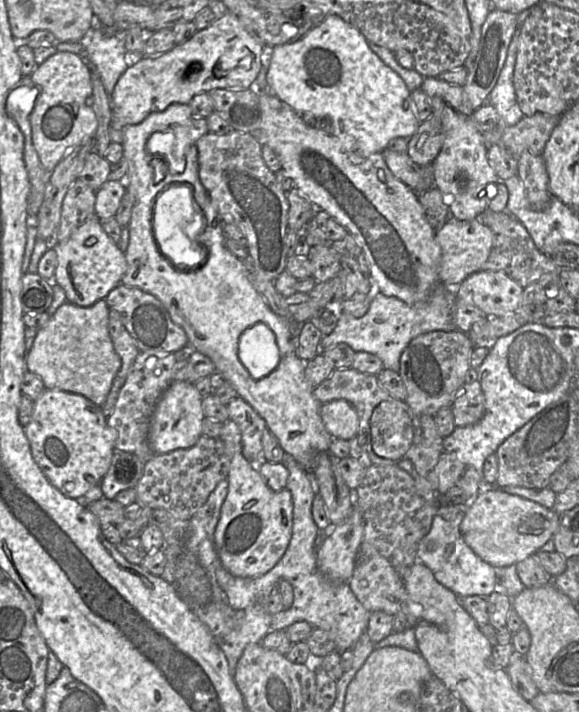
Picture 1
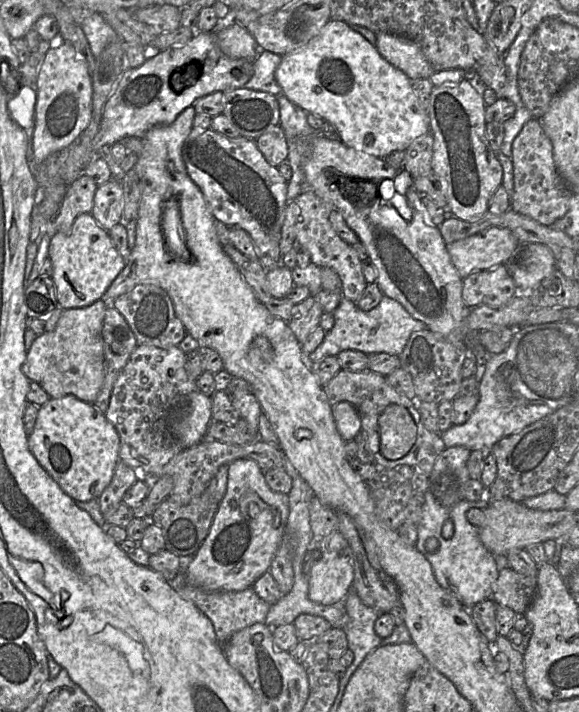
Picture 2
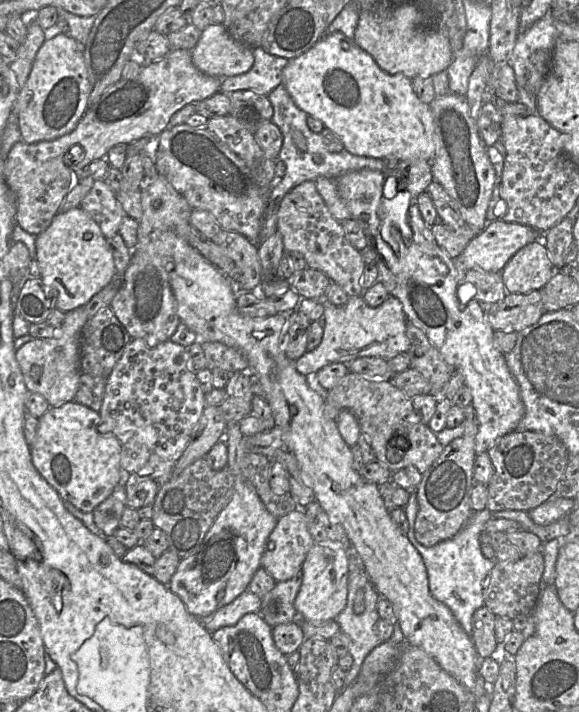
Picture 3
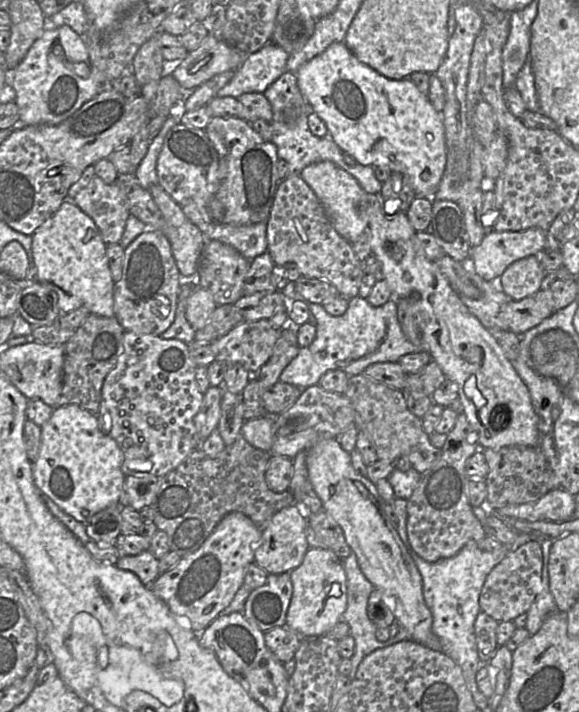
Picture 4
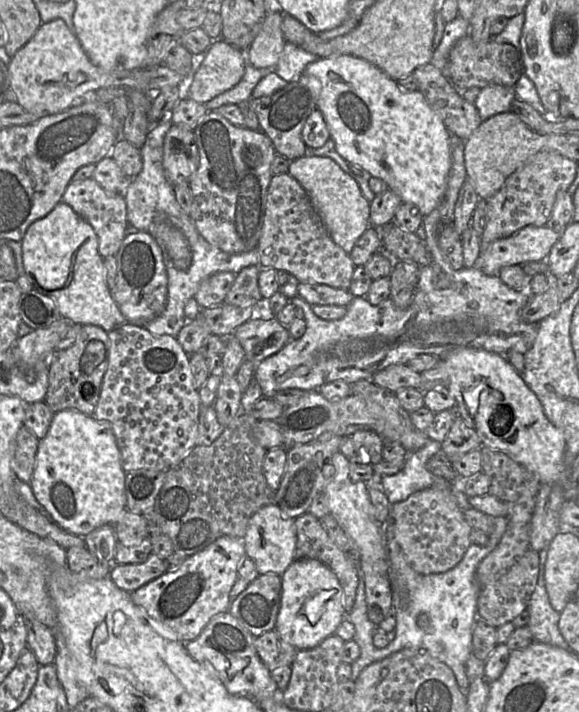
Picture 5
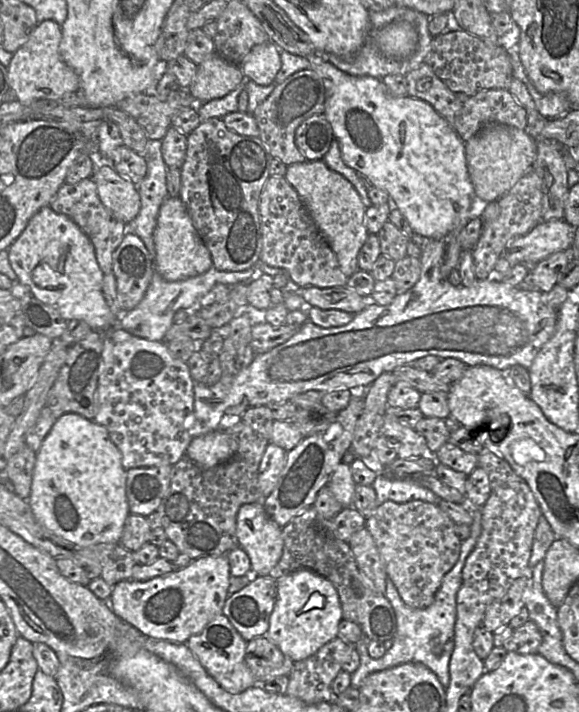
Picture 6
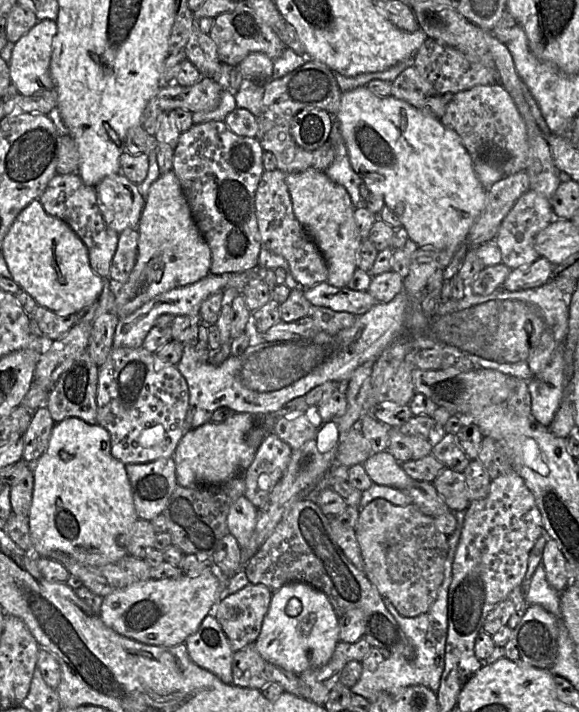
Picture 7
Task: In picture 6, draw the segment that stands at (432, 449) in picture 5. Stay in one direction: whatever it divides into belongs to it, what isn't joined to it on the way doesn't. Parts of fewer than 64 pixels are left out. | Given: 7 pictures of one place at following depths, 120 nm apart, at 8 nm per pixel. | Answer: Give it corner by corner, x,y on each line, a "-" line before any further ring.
379,473
372,487
376,492
379,505
385,501
405,503
414,500
438,505
442,501
439,496
422,486
414,477
392,477

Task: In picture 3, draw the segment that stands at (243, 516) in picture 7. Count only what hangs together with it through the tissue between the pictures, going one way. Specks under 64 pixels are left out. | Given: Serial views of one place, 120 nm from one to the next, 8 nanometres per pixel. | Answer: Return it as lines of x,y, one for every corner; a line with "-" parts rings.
304,507
278,519
261,558
264,568
278,582
294,577
314,545

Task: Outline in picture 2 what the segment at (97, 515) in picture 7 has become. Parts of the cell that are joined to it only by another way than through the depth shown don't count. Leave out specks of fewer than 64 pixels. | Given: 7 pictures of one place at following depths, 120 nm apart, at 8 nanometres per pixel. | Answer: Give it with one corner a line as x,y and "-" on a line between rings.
72,394
60,398
50,398
38,407
34,430
28,436
31,452
40,465
46,469
71,498
79,501
99,499
112,481
115,468
120,460
120,436
118,431
94,403
82,401

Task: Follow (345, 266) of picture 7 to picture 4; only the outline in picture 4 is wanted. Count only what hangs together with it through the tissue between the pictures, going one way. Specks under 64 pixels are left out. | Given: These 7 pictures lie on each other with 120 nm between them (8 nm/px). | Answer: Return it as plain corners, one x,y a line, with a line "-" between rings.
324,160
306,166
300,176
314,191
332,226
343,238
352,243
368,229
368,193
351,174

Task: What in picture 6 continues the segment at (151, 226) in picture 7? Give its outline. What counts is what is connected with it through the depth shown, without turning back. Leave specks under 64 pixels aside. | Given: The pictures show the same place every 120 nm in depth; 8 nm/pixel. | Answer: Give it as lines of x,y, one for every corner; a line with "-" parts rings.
168,196
162,203
154,231
154,269
169,282
200,275
213,266
210,252
199,236
180,197

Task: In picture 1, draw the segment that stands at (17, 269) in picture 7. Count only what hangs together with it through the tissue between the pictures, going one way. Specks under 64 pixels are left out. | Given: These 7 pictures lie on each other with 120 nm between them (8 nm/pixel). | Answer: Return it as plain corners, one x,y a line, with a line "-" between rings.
96,215
88,217
66,241
51,243
51,247
57,253
53,281
64,289
68,302
81,307
92,306
98,300
105,299
121,283
127,271
125,253
108,236

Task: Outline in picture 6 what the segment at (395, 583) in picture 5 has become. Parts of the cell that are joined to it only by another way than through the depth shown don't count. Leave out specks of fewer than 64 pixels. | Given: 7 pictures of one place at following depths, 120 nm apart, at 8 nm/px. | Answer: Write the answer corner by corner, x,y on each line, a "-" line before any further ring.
470,508
473,515
473,522
470,525
470,536
461,543
460,557
453,568
443,577
434,602
425,609
414,609
407,606
400,597
397,588
387,577
387,585
384,596
389,600
396,615
396,633
393,644
384,656
378,659
371,658
368,654
368,640
364,634
354,644
360,657
359,667
351,674
351,686
359,688
363,680
371,673
389,669
404,663
420,663
433,671
443,687
448,687
449,662
454,649
454,628
456,621
456,595
462,585
462,570
465,561
473,550
476,541
481,533
480,508

